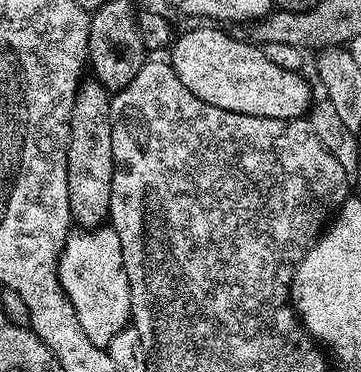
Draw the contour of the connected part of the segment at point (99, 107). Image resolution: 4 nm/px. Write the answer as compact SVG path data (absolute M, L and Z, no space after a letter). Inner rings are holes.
M93 77L80 82L73 101L67 146L67 180L69 209L74 226L94 229L108 222L113 193L113 129L111 128L111 95Z

